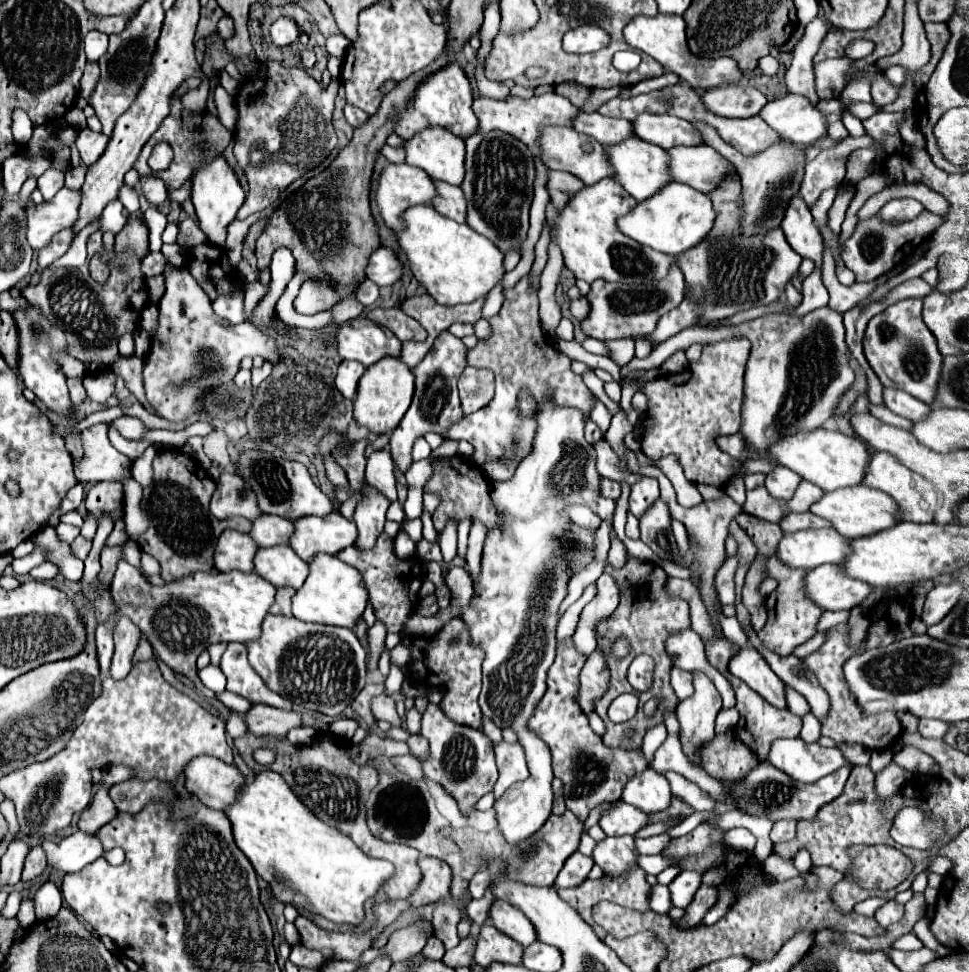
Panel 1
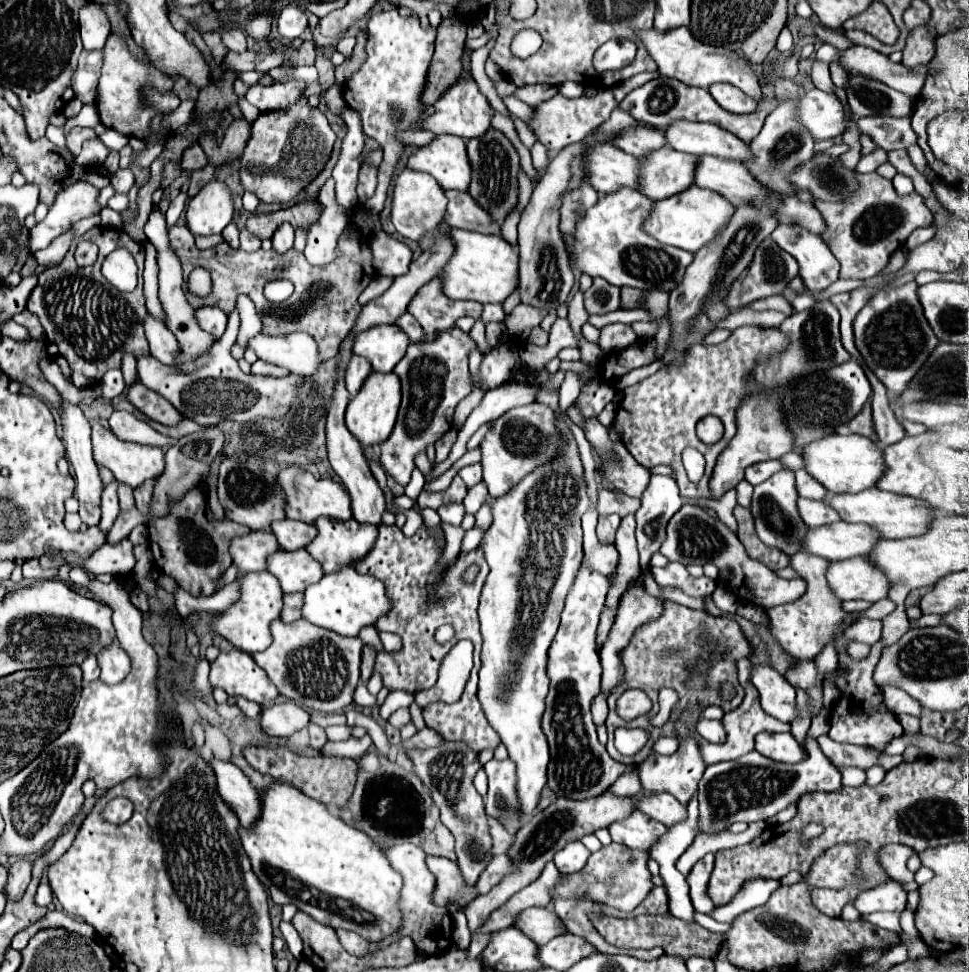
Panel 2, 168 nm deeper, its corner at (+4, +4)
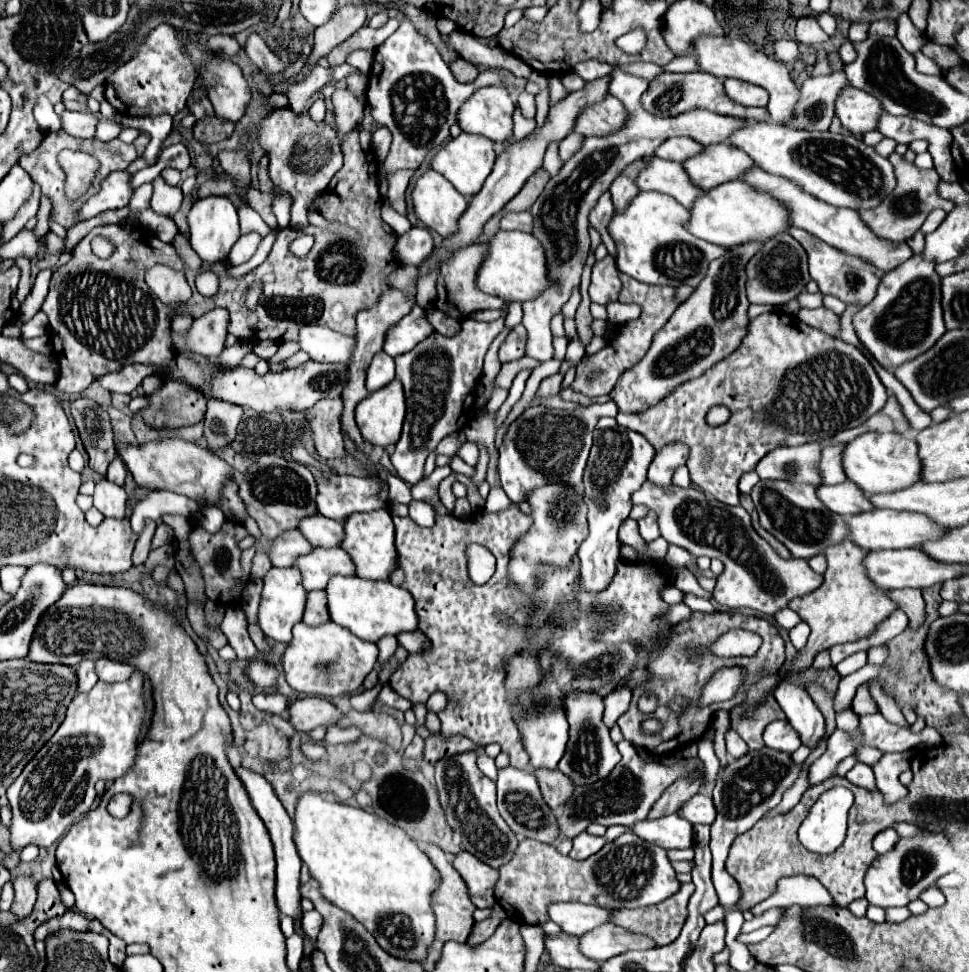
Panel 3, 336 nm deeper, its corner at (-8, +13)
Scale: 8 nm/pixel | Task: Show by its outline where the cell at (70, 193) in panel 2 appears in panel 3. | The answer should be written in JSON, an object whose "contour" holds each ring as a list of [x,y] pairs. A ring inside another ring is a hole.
{"contour":[[[113,172],[107,180],[103,180],[101,190],[91,196],[79,210],[79,218],[87,220],[93,218],[105,210],[115,210],[127,206],[127,200],[131,200],[131,174],[129,172]]]}

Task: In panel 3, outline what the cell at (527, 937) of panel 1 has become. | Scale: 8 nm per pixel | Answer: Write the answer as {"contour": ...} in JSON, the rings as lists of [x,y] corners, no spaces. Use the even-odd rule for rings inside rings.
{"contour":[[[551,904],[549,916],[555,924],[561,926],[565,934],[571,936],[583,936],[591,932],[593,928],[607,924],[607,916],[611,916],[611,910],[599,908],[599,906],[587,906],[587,904]]]}

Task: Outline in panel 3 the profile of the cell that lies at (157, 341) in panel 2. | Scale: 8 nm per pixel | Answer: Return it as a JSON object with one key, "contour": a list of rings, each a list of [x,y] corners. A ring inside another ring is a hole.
{"contour":[[[215,308],[207,316],[195,320],[189,332],[176,334],[171,331],[173,347],[177,352],[191,350],[207,358],[215,358],[221,354],[225,336],[227,336],[227,312],[223,308]]]}

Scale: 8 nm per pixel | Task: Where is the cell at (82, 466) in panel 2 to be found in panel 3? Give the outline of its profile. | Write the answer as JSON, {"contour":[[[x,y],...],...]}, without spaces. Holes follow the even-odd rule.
{"contour":[[[107,478],[97,482],[95,494],[93,494],[95,502],[93,506],[105,516],[105,518],[125,518],[127,512],[127,494],[121,486],[109,482]]]}

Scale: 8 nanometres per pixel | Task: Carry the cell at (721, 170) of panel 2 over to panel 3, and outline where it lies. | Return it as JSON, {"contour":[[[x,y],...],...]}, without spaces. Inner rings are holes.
{"contour":[[[753,168],[751,172],[747,172],[741,180],[745,180],[747,184],[771,192],[777,200],[781,200],[789,210],[791,210],[791,224],[797,228],[807,230],[809,234],[817,236],[819,240],[827,242],[829,246],[835,246],[851,256],[859,256],[863,260],[867,260],[869,264],[873,264],[875,268],[889,272],[893,268],[897,268],[899,264],[903,264],[905,260],[911,258],[911,248],[903,242],[903,244],[891,244],[889,240],[883,240],[879,236],[875,236],[875,232],[871,232],[871,228],[867,228],[867,224],[863,224],[859,212],[855,210],[847,210],[847,208],[835,208],[831,204],[825,204],[821,200],[817,200],[815,196],[809,196],[807,192],[803,192],[799,186],[795,186],[793,182],[781,178],[781,176],[773,176],[763,172],[761,168]]]}

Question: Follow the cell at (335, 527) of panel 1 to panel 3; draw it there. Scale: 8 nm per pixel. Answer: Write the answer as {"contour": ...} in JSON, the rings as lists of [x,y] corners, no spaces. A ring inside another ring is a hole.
{"contour":[[[381,508],[375,512],[353,514],[345,520],[345,540],[341,548],[353,558],[359,578],[369,580],[389,580],[389,574],[397,568],[397,548],[395,548],[395,528],[389,510]]]}

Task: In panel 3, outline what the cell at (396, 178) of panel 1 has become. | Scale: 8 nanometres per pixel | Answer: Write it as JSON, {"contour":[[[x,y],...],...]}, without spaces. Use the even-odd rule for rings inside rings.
{"contour":[[[427,170],[417,180],[413,202],[419,220],[443,238],[453,236],[459,230],[459,216],[463,216],[469,204],[469,200],[435,170]]]}

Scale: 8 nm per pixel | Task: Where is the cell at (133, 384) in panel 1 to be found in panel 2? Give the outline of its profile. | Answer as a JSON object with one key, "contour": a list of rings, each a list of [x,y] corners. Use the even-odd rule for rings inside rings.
{"contour":[[[139,377],[135,379],[135,383],[129,387],[129,393],[127,393],[127,399],[141,411],[145,413],[149,419],[155,419],[163,425],[177,425],[183,415],[167,401],[163,399],[159,393],[147,389]]]}

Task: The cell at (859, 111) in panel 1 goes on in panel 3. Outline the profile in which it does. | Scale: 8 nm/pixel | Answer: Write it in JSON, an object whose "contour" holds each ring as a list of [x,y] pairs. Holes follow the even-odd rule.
{"contour":[[[853,22],[851,28],[849,28],[849,40],[851,42],[861,42],[863,36],[867,36],[867,30],[869,30],[869,22],[863,22],[863,24]]]}

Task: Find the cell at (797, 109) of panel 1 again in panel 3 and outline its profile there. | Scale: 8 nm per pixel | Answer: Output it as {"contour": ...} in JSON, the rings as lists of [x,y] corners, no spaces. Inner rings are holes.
{"contour":[[[847,86],[835,104],[835,114],[839,116],[841,124],[853,134],[867,134],[877,128],[883,108],[875,96]]]}

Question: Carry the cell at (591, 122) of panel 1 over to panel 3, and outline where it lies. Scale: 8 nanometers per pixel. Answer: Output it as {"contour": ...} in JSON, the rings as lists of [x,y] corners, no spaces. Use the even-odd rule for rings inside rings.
{"contour":[[[677,136],[677,138],[669,138],[665,140],[655,154],[663,160],[673,160],[673,162],[683,162],[689,160],[691,156],[697,156],[703,150],[703,146],[687,136]]]}

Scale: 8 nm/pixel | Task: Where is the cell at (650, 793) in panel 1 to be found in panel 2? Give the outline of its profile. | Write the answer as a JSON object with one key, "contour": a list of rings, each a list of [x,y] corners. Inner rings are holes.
{"contour":[[[643,789],[631,795],[637,809],[663,825],[675,825],[687,817],[687,809],[669,793],[643,793]]]}

